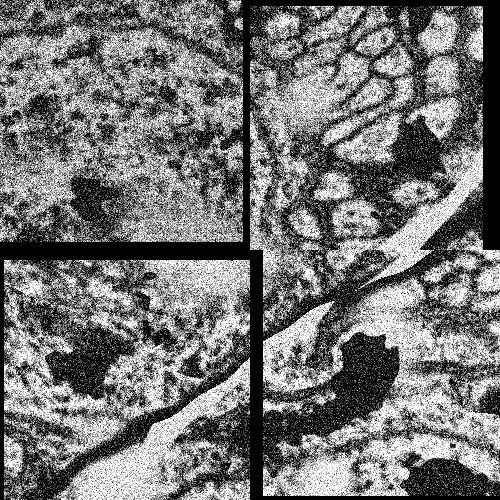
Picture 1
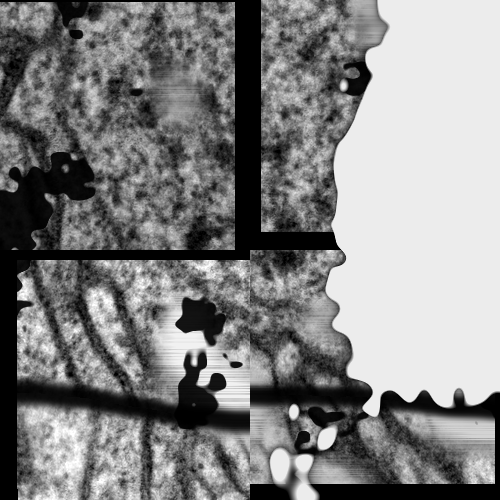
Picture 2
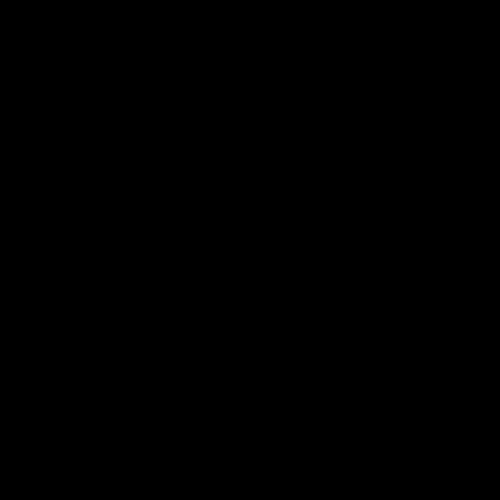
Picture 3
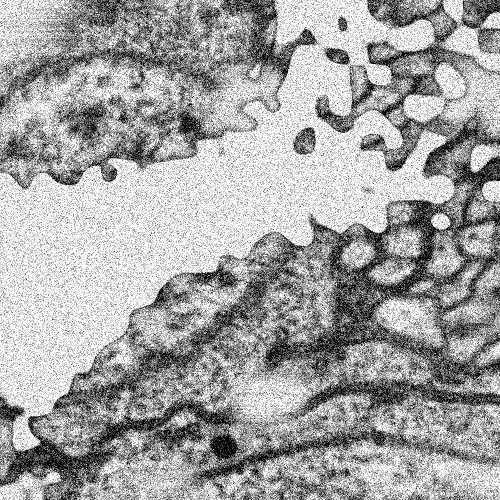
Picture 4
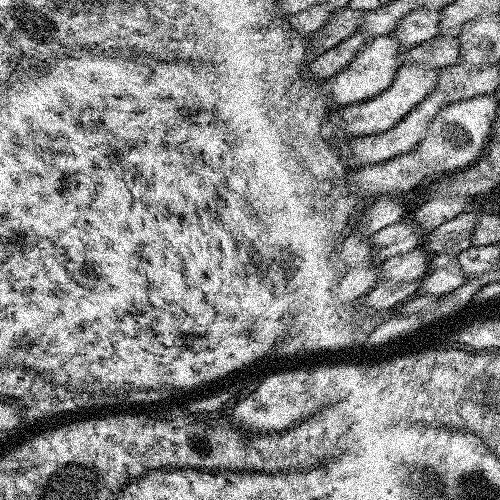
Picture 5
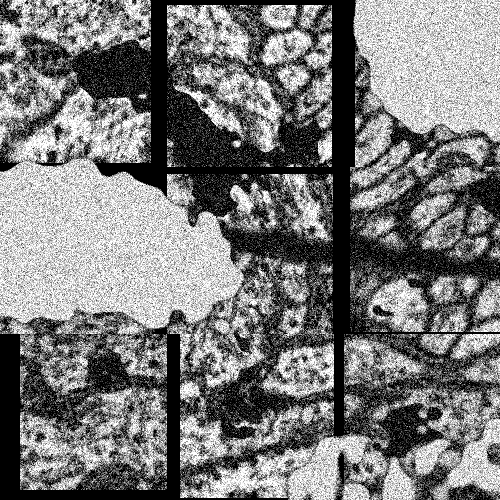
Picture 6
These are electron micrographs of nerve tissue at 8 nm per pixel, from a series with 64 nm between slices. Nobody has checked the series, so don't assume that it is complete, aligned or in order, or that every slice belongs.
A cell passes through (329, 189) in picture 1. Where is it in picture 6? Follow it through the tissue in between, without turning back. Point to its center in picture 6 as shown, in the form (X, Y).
(372, 231)

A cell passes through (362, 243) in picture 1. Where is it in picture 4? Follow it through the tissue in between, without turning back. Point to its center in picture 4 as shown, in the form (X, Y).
(404, 241)

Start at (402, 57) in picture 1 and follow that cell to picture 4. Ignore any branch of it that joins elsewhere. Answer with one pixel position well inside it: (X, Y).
(420, 64)

